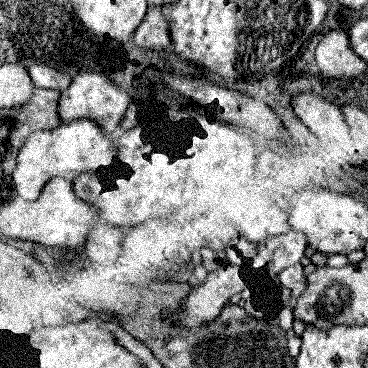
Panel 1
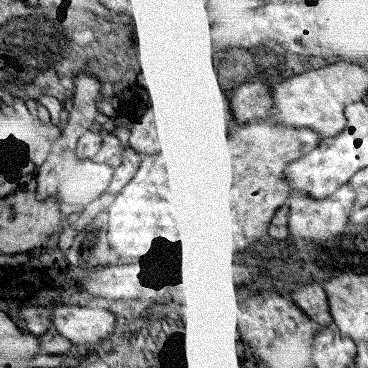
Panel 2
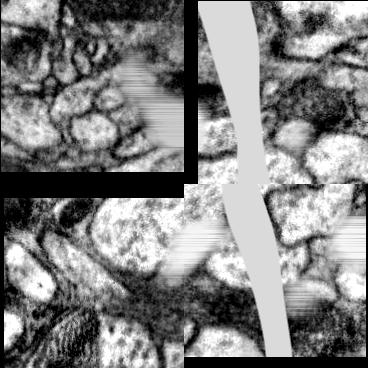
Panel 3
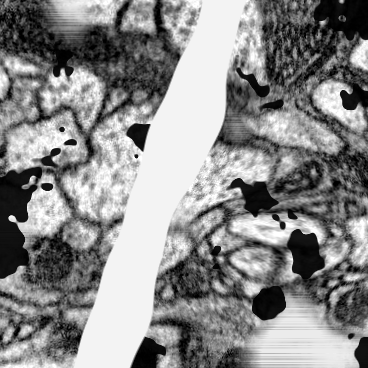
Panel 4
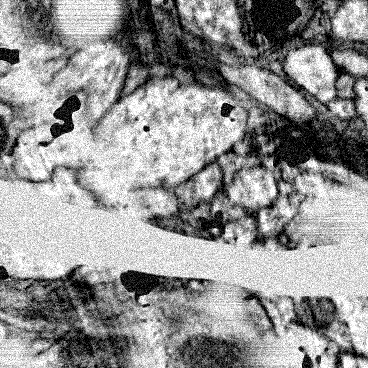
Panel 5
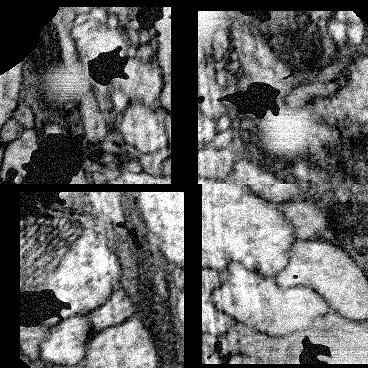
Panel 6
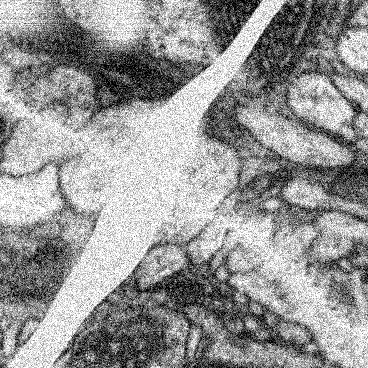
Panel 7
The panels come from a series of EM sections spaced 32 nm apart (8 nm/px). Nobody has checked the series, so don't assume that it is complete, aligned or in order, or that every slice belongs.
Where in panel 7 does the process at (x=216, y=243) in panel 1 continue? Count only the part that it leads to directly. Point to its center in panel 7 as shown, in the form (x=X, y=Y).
(x=237, y=262)

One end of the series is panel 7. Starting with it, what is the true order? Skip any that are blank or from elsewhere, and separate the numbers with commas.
7, 6, 5, 4, 3, 2, 1

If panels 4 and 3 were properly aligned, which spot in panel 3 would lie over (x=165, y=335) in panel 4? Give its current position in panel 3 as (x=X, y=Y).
(x=288, y=48)

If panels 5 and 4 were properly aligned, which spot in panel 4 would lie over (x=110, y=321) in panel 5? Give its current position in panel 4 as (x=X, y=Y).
(x=82, y=297)

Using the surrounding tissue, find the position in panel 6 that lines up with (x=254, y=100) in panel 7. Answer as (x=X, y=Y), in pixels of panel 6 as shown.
(x=96, y=214)

